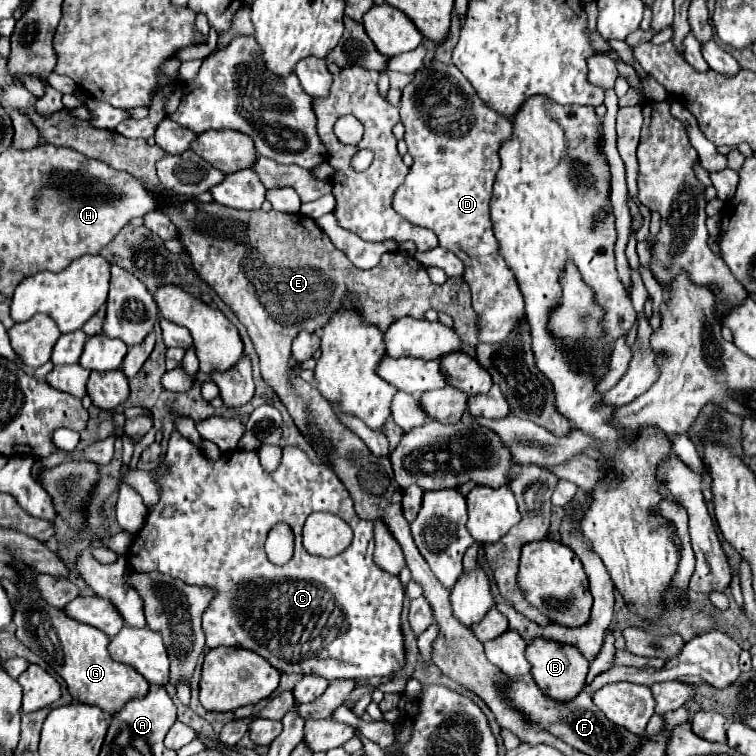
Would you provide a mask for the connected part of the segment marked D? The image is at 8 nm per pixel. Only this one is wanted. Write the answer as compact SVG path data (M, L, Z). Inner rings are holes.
M432 59L424 69L414 73L414 79L404 87L400 99L400 119L406 127L404 141L414 163L406 175L404 185L400 185L392 197L392 207L396 213L424 229L436 233L440 247L456 253L464 263L464 279L472 291L472 307L480 315L480 343L502 341L522 319L524 299L518 289L516 277L500 255L500 245L492 231L488 203L492 197L494 177L500 169L498 149L504 139L512 133L512 123L508 117L496 113L478 97L470 81L460 73L458 67L440 63Z

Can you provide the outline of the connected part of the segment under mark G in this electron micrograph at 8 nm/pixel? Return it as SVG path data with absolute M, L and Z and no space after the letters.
M10 559L10 567L16 569L18 581L16 587L20 591L20 599L14 605L14 625L16 625L16 637L22 641L32 653L46 659L46 663L66 681L70 695L80 703L92 703L100 709L104 709L108 715L116 709L124 707L128 699L142 697L148 691L148 681L136 673L136 669L116 663L108 653L110 639L100 629L74 621L66 615L64 609L56 609L48 605L40 591L36 589L36 575L38 571L28 567L22 561Z

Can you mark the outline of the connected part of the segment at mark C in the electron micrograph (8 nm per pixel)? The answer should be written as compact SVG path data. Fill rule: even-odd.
M178 431L172 433L170 443L168 443L168 453L162 459L162 463L154 469L158 473L158 483L160 483L160 503L150 509L144 527L140 529L140 533L136 535L132 549L128 551L128 563L132 565L132 569L136 571L158 571L164 575L172 575L178 577L190 585L198 585L198 587L212 587L216 589L216 597L214 601L208 605L208 609L202 615L202 628L206 636L206 645L218 647L218 645L228 645L228 647L244 647L250 651L256 651L258 655L262 655L264 659L268 659L268 663L272 667L276 667L278 671L286 671L286 673L320 673L320 677L326 677L328 681L332 679L368 679L368 677L388 677L392 673L396 673L398 669L404 667L404 633L400 627L400 613L402 613L402 603L404 603L404 587L400 583L400 579L396 575L390 575L386 571L382 571L380 567L376 567L374 563L374 523L360 519L358 513L354 511L354 501L348 493L348 489L344 487L344 483L336 477L336 473L332 469L328 469L322 463L312 463L306 453L300 447L284 447L282 449L282 463L278 467L276 473L264 473L264 469L260 467L258 461L258 453L256 451L234 451L228 455L222 455L218 461L212 461L208 457L202 455L202 451L192 445L186 437L182 437ZM166 507L174 507L174 515L172 517L162 517L162 511ZM312 511L330 511L334 515L340 515L354 531L354 539L348 547L348 551L332 557L332 559L324 559L324 557L314 557L310 553L306 553L306 549L302 547L302 525L306 521L306 517ZM276 523L286 523L292 533L294 533L294 557L288 565L272 565L264 553L264 541L266 541L266 533L272 529L272 525Z

